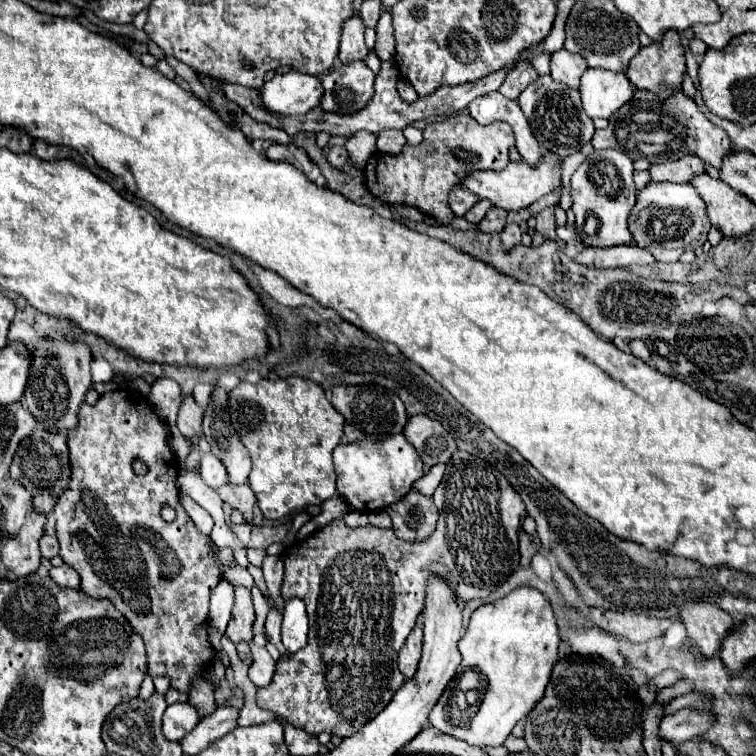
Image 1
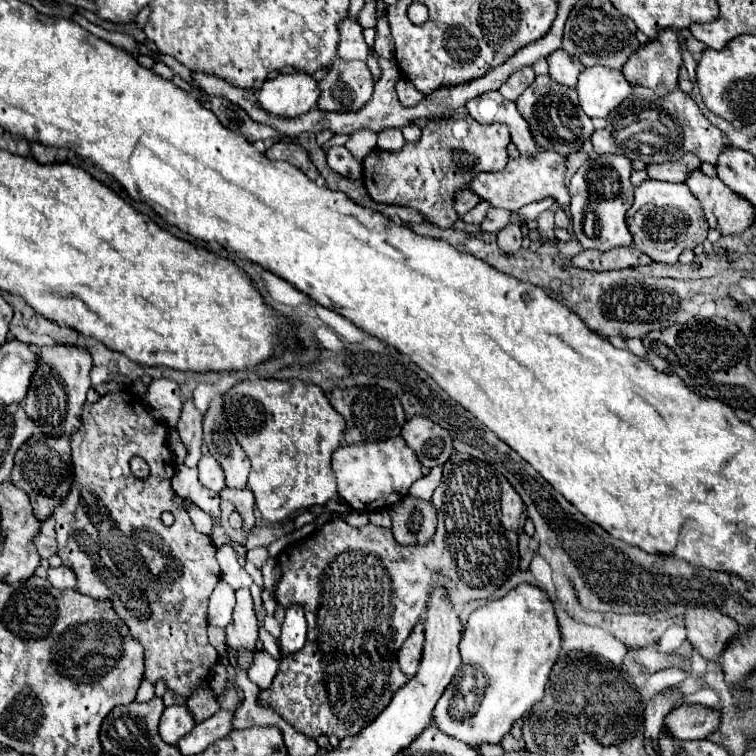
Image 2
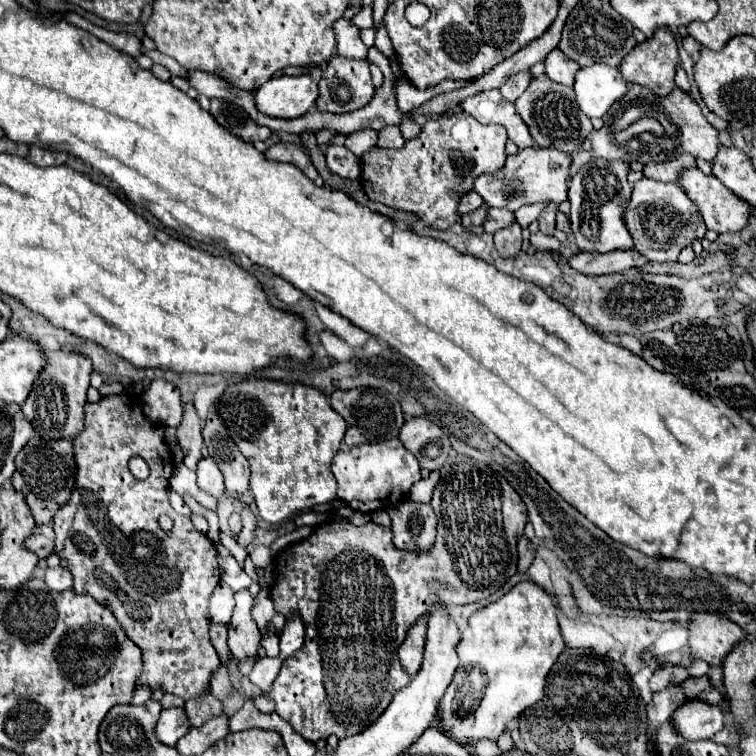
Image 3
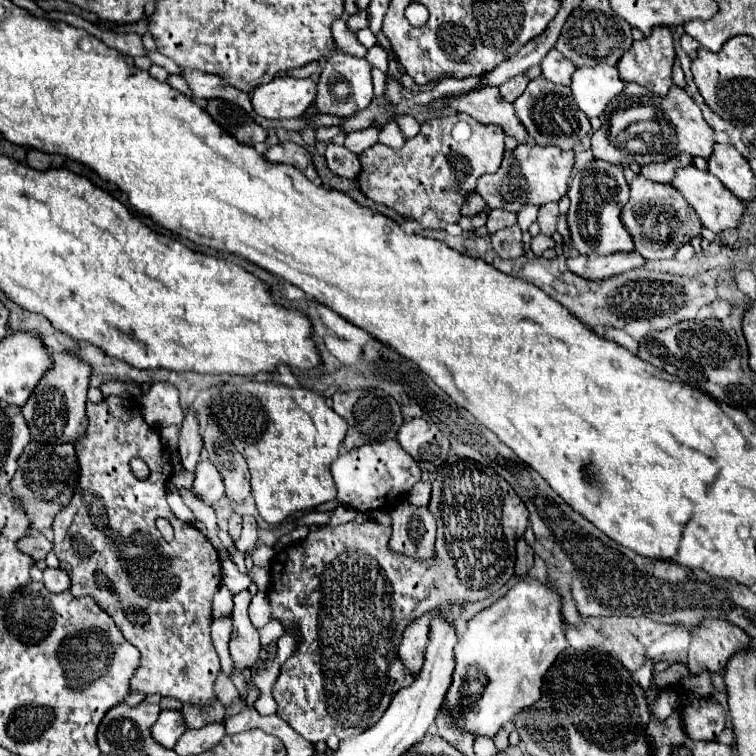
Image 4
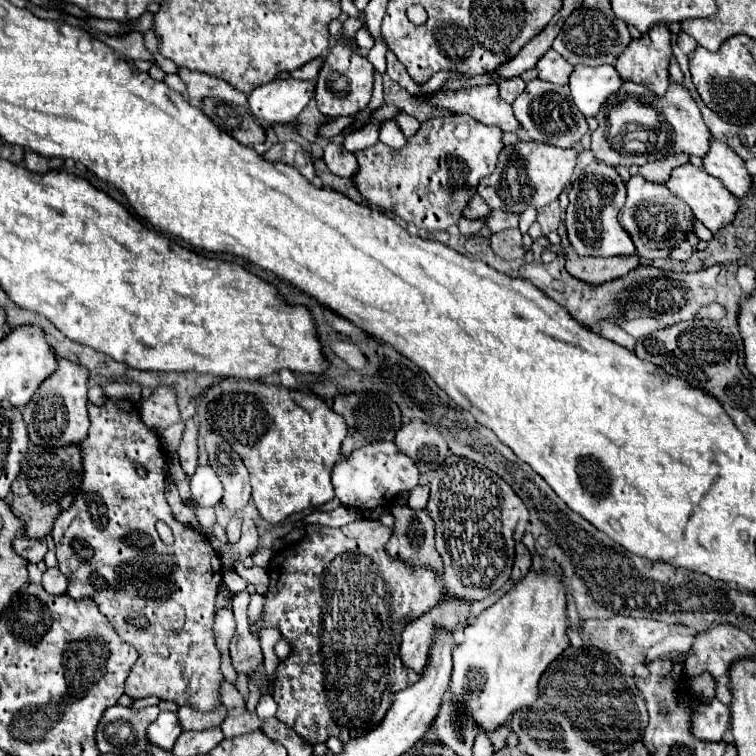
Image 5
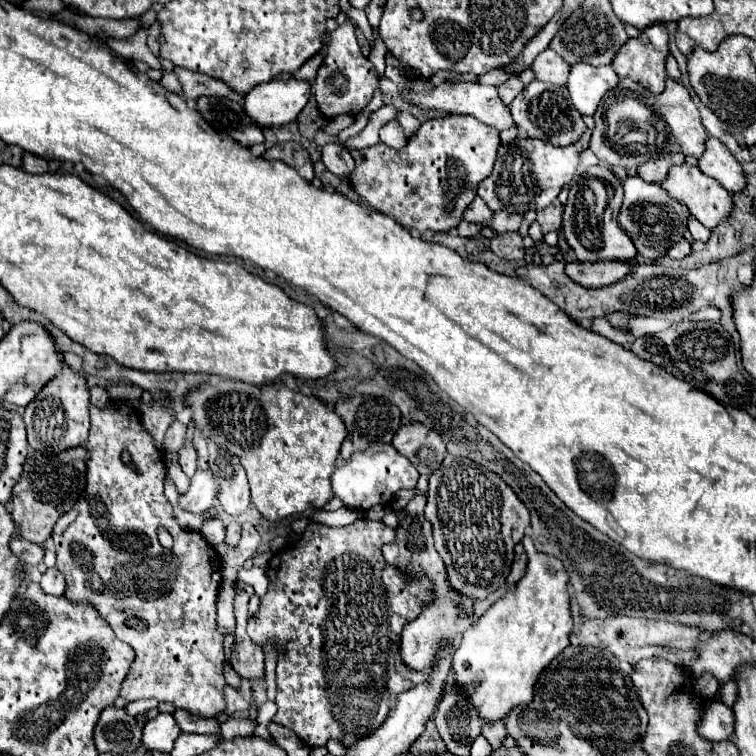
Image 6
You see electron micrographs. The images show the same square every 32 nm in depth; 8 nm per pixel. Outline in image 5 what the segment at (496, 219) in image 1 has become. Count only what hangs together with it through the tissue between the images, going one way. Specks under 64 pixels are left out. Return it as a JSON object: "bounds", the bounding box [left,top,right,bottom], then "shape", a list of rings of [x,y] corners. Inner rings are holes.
{"bounds":[486,210,518,234],"shape":[[[492,210],[488,220],[486,220],[486,226],[490,228],[492,234],[506,230],[506,228],[516,228],[518,226],[518,214],[504,212],[504,210]]]}

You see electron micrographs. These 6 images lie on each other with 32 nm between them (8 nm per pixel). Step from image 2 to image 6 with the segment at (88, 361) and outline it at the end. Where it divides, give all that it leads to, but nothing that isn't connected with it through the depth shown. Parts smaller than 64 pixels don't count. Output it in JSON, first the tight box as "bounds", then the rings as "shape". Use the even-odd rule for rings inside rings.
{"bounds":[24,362,90,452],"shape":[[[62,362],[62,370],[48,384],[44,384],[42,390],[34,396],[34,400],[26,406],[24,422],[30,446],[42,452],[60,452],[62,448],[86,444],[90,428],[88,404],[90,394],[86,386],[86,376],[74,372],[66,362]]]}

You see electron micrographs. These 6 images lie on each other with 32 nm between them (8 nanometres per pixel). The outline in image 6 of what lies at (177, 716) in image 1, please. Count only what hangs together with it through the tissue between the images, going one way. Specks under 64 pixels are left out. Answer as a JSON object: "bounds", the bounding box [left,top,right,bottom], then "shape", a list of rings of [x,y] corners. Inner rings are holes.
{"bounds":[144,714,182,752],"shape":[[[158,714],[156,720],[150,720],[144,728],[144,744],[148,750],[170,752],[180,732],[182,730],[178,728],[172,714]]]}

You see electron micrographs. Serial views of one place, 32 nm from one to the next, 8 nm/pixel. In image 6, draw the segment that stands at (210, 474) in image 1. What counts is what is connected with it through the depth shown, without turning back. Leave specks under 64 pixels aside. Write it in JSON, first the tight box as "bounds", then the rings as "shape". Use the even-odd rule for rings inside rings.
{"bounds":[180,468,220,512],"shape":[[[198,468],[198,472],[190,480],[190,488],[184,496],[180,496],[180,506],[190,512],[204,512],[216,504],[220,486],[208,468]]]}

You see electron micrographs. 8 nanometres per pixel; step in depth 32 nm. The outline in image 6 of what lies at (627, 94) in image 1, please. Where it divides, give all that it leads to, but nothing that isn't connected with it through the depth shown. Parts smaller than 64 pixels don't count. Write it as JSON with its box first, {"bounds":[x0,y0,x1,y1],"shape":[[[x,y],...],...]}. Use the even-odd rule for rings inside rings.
{"bounds":[568,64,620,116],"shape":[[[574,64],[568,76],[568,90],[576,110],[584,116],[592,116],[604,94],[614,90],[618,82],[620,78],[612,66],[592,68],[588,64]]]}

